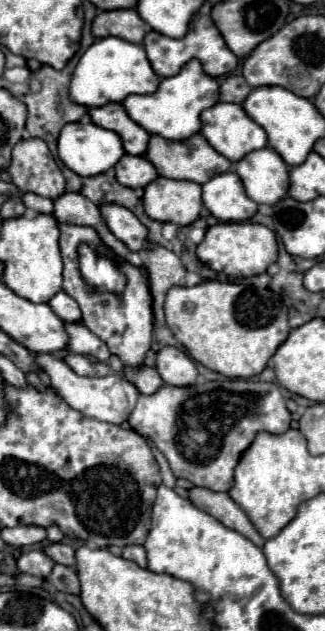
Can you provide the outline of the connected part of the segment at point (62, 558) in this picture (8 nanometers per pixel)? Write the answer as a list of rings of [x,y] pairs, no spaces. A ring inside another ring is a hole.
[[[47,543],[43,547],[43,553],[49,555],[55,563],[69,565],[69,567],[75,565],[75,551],[69,545],[65,545],[65,543]]]

